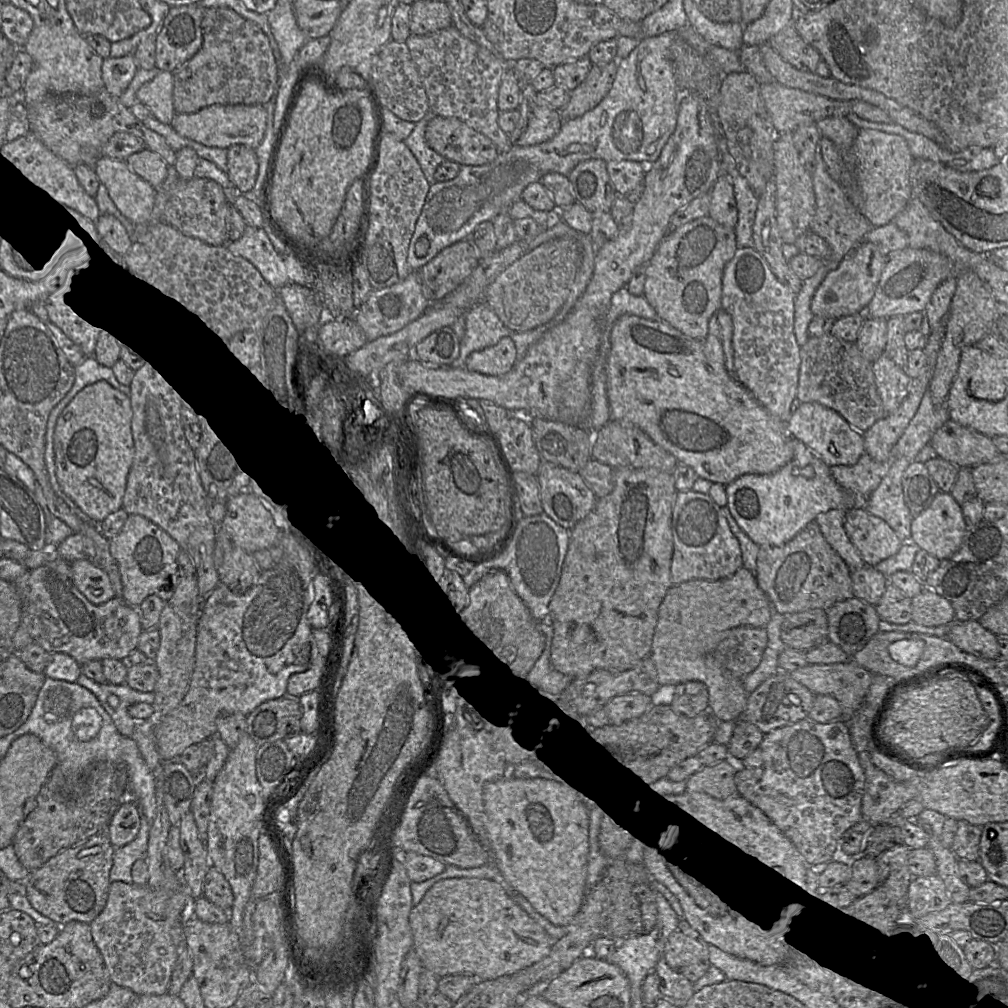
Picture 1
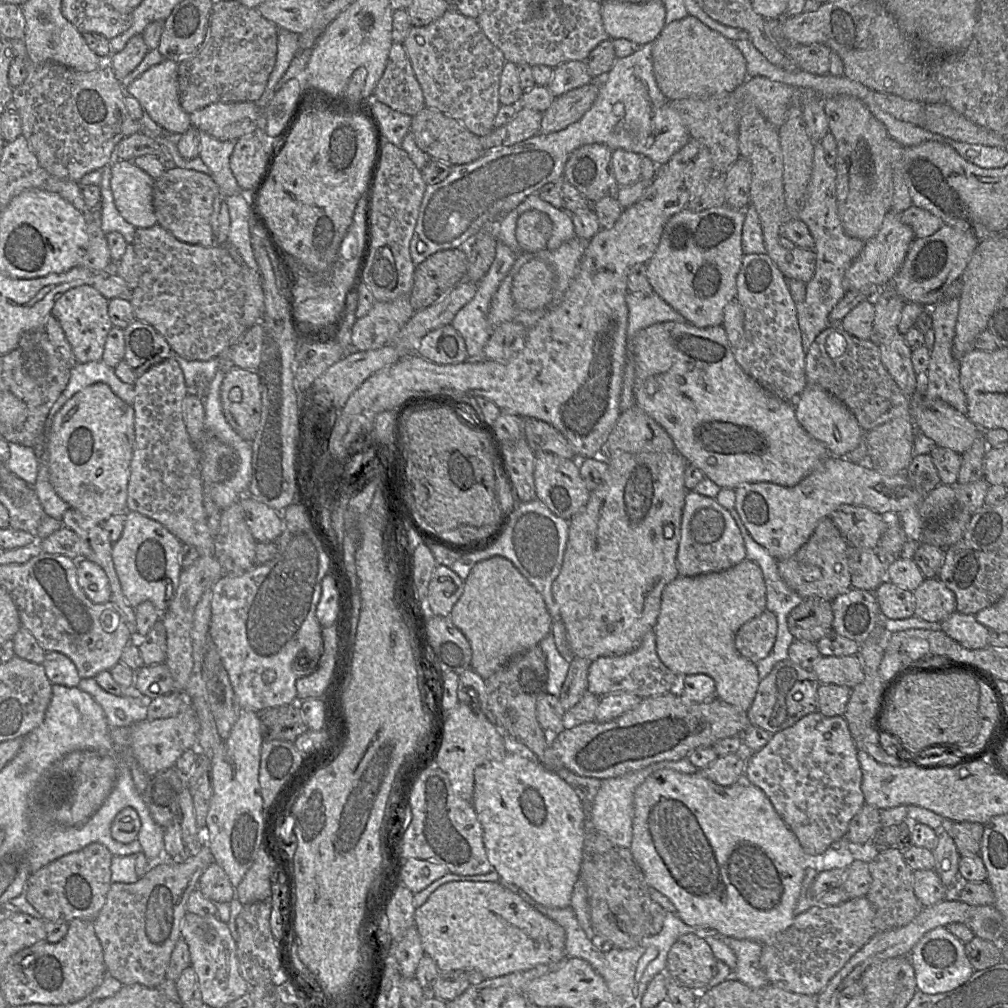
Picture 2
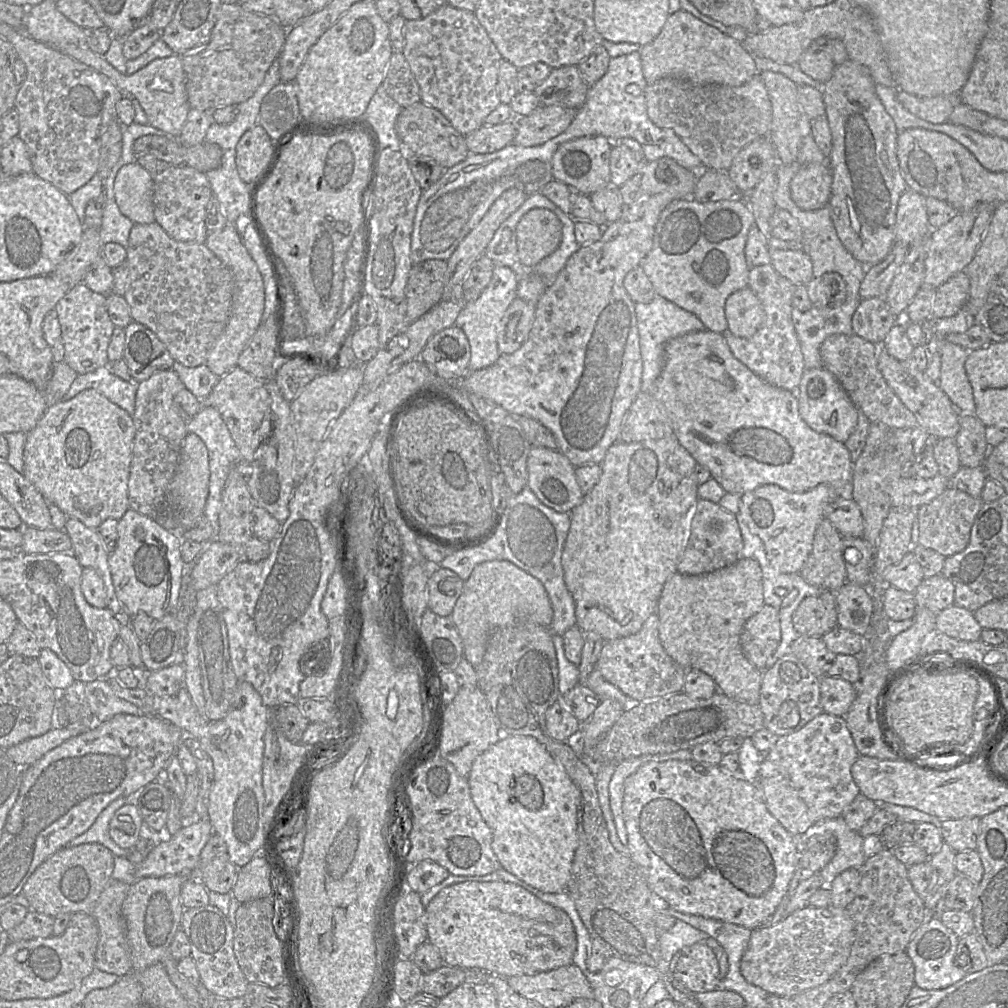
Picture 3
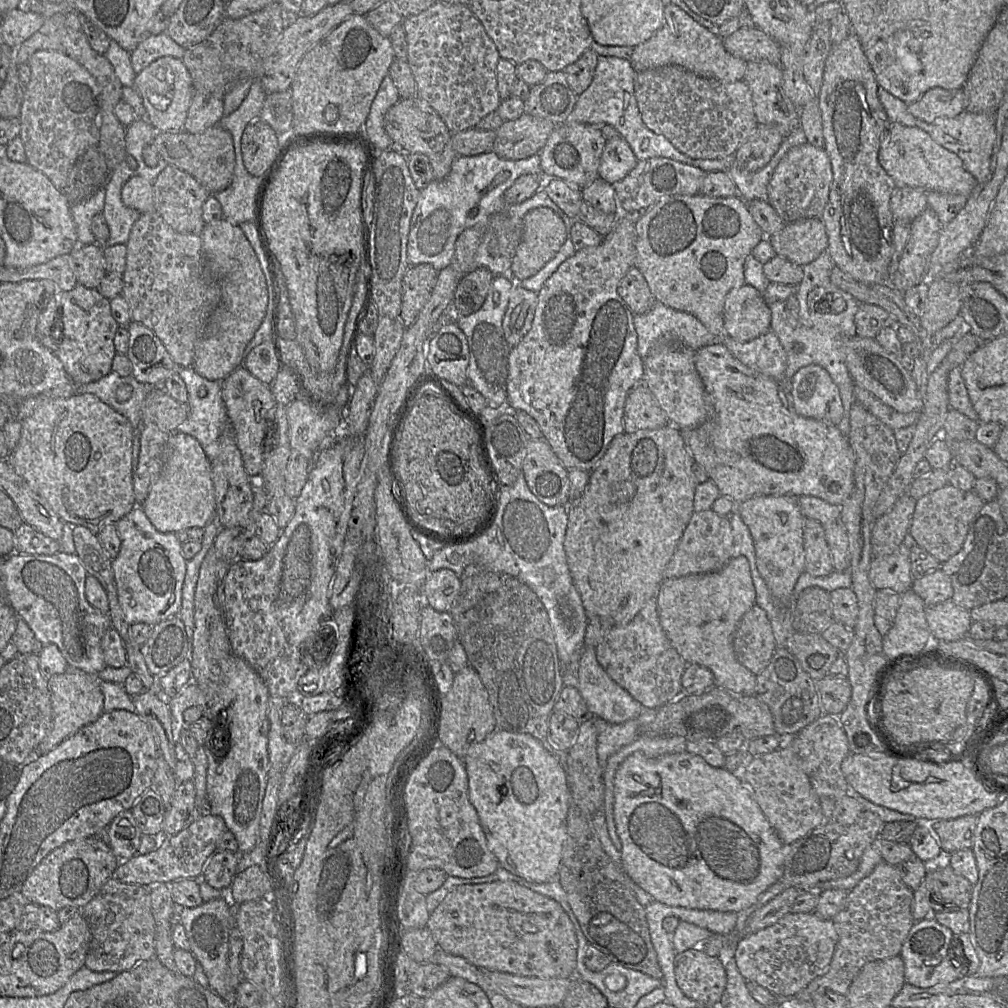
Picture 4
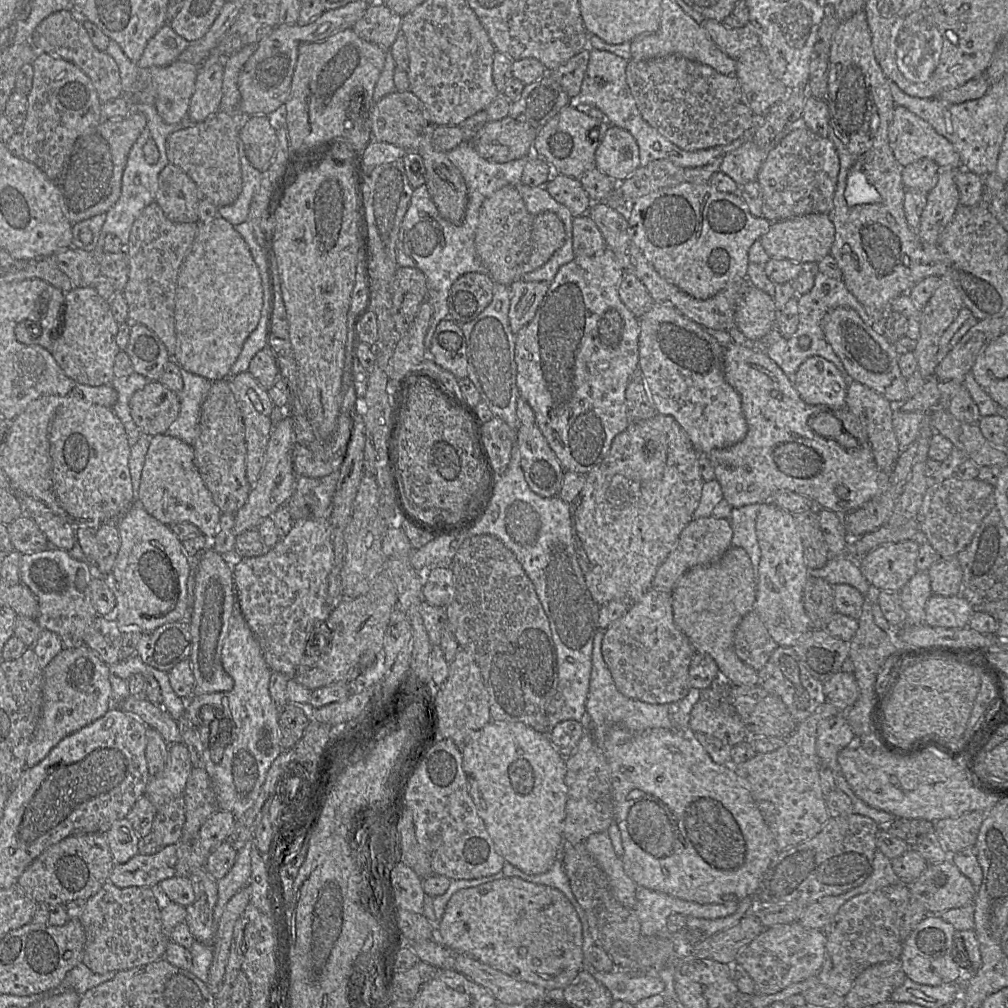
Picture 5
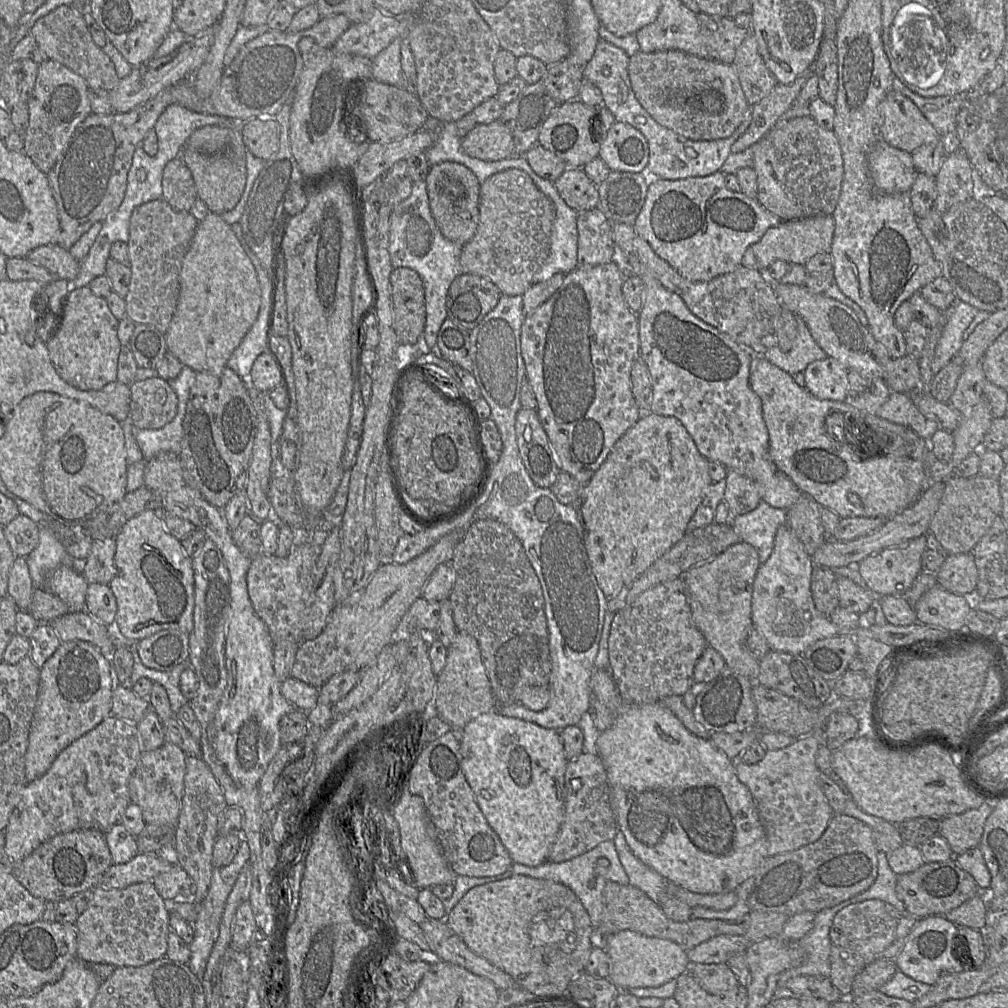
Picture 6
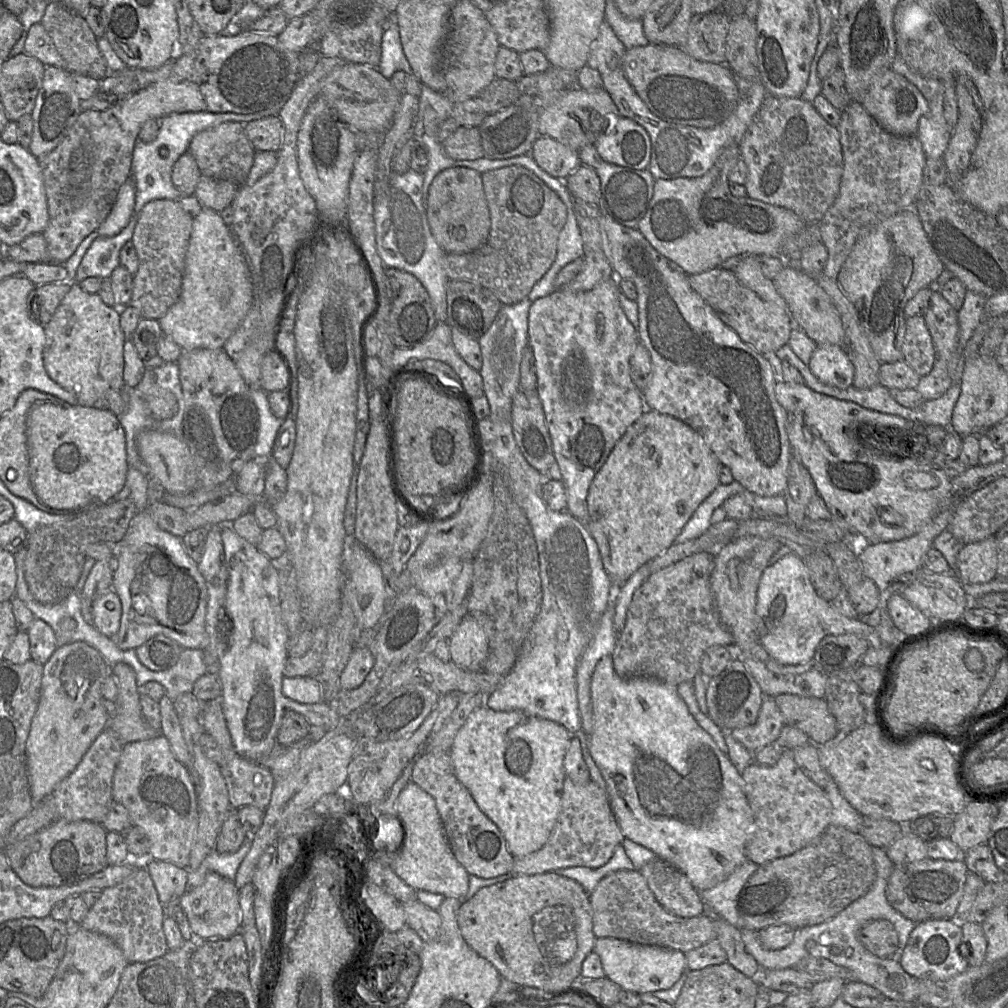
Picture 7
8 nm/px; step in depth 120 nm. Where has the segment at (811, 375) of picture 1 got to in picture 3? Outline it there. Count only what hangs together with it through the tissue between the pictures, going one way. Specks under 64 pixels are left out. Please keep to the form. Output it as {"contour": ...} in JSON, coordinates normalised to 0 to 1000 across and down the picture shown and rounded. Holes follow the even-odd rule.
{"contour":[[[826,331],[813,342],[815,364],[828,374],[851,408],[863,420],[877,421],[882,426],[909,425],[906,410],[882,384],[871,366],[871,355],[876,347],[874,340],[860,338],[849,331]]]}

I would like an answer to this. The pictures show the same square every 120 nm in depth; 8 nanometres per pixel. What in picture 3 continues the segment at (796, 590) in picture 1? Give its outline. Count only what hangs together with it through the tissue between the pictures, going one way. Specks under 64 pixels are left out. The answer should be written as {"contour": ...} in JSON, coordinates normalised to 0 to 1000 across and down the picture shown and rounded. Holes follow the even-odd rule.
{"contour":[[[820,515],[813,519],[806,546],[793,567],[802,579],[827,587],[839,579],[839,564],[835,554],[836,533]]]}

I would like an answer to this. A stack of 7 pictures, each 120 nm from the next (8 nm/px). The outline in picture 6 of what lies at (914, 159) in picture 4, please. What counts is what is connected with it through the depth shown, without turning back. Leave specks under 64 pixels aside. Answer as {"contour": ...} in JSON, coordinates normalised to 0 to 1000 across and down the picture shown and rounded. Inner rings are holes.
{"contour":[[[886,88],[874,101],[872,110],[876,119],[873,127],[874,138],[885,146],[905,152],[917,143],[930,141],[935,138],[906,100]]]}

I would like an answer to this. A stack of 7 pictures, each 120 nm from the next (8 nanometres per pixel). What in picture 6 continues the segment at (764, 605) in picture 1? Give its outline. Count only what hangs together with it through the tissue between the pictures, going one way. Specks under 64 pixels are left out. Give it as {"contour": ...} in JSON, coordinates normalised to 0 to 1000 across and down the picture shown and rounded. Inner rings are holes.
{"contour":[[[732,538],[708,555],[689,561],[679,570],[682,594],[688,616],[701,635],[718,653],[720,661],[750,677],[753,656],[740,642],[740,634],[748,623],[746,589],[750,568],[754,563],[751,546],[740,538]]]}

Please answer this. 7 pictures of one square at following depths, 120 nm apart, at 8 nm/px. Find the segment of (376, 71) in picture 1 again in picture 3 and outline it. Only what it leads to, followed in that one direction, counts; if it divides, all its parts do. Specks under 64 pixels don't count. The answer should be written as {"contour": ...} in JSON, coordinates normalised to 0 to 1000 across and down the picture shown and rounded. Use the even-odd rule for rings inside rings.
{"contour":[[[399,52],[389,53],[379,85],[400,107],[418,100],[416,83]]]}

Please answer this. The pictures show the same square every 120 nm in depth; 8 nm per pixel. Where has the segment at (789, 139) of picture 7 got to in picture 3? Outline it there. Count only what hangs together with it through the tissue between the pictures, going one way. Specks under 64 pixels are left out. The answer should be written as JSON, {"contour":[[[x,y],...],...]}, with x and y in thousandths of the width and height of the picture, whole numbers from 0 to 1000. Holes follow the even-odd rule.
{"contour":[[[792,164],[783,181],[785,195],[794,208],[810,209],[820,204],[824,193],[825,174],[821,164]]]}

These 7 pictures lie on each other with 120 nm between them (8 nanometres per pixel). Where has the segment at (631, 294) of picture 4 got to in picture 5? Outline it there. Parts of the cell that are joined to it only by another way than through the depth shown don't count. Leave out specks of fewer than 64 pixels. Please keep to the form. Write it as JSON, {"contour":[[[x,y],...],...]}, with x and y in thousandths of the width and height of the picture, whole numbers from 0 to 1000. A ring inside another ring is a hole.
{"contour":[[[619,270],[613,292],[616,299],[632,315],[637,314],[650,302],[641,284],[625,270]]]}

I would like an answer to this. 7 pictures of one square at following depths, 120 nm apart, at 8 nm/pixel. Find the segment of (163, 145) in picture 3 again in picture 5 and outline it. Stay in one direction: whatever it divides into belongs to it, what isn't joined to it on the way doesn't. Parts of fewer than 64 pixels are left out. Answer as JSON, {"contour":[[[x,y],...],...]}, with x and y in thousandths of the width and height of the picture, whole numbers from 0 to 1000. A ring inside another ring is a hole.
{"contour":[[[218,109],[200,122],[171,132],[165,139],[166,156],[169,163],[181,168],[192,180],[200,197],[207,198],[215,206],[226,204],[235,198],[240,189],[240,172],[236,149],[237,137],[236,112],[225,113]]]}

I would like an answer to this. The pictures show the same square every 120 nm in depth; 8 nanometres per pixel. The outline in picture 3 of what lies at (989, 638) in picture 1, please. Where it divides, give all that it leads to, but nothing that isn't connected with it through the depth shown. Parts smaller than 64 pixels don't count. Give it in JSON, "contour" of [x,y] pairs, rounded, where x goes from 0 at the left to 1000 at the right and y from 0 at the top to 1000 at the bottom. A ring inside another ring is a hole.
{"contour":[[[948,600],[929,608],[928,624],[946,634],[963,637],[972,635],[975,625],[965,607]]]}

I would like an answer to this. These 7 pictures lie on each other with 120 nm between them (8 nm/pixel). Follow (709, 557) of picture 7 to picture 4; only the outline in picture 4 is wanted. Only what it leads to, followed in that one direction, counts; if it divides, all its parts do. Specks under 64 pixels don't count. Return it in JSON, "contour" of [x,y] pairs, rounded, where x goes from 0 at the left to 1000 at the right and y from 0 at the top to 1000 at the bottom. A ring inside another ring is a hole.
{"contour":[[[650,593],[645,594],[621,620],[609,620],[591,641],[596,662],[639,702],[654,702],[679,688],[677,670],[682,657],[667,641],[658,625]]]}

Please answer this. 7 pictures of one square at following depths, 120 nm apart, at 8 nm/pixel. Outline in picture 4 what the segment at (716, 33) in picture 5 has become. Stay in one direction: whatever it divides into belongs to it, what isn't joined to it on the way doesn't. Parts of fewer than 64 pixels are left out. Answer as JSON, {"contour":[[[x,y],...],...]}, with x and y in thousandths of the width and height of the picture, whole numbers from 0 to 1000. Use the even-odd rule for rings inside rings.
{"contour":[[[733,27],[724,36],[717,38],[718,48],[727,56],[740,62],[754,61],[774,63],[773,44],[754,28]]]}

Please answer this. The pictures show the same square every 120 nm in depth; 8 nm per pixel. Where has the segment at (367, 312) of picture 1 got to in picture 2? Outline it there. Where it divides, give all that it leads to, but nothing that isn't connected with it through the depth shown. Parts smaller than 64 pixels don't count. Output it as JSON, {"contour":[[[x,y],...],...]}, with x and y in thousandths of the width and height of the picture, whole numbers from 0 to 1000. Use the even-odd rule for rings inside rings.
{"contour":[[[406,294],[385,300],[372,299],[367,309],[354,316],[349,324],[350,346],[371,347],[387,341],[411,311]]]}

